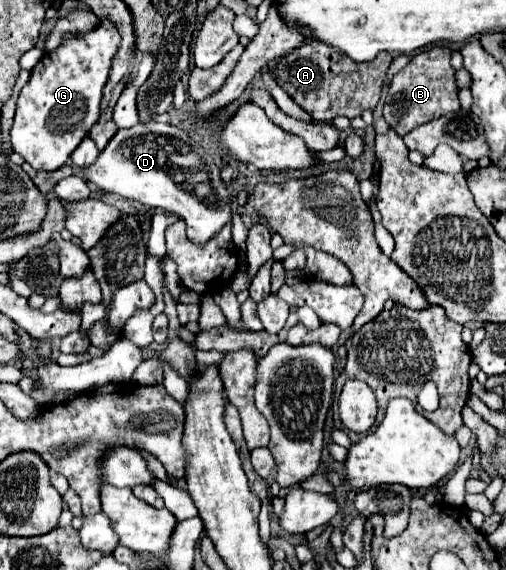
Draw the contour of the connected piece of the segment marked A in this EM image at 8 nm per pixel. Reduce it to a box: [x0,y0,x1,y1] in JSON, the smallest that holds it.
[272,42,392,122]

